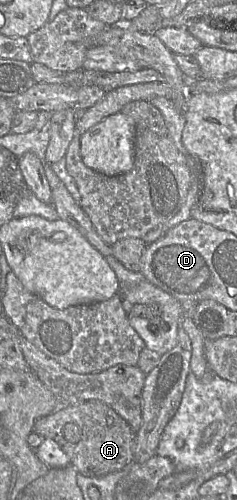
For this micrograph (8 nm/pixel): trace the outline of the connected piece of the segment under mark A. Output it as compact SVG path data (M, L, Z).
M99 400L62 405L39 418L33 431L54 440L68 456L70 465L88 477L121 471L133 462L135 431L111 407Z

